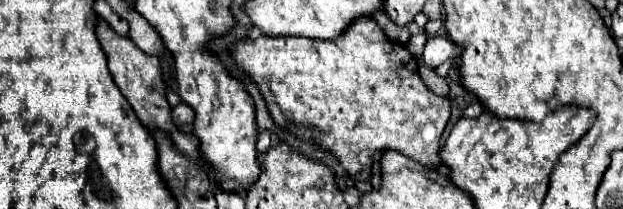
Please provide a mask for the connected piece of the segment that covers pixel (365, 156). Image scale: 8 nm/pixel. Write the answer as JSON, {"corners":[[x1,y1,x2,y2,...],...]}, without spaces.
{"corners":[[364,17,364,19,356,19,338,39,332,39,332,41,320,41,320,39,304,39,304,37,260,37,260,39,244,39,244,41,238,41,232,45,232,57,234,61,258,83,266,103,268,103,268,109,270,109,270,115,274,117,274,121,280,125,280,127,310,127,310,135,302,135,304,141,314,141,314,143,320,143,322,147,326,147,328,151,332,151,342,167,356,179,356,181,370,181,370,175,372,175,372,163,378,161,376,155,382,155,384,151,400,151,404,153,406,157,412,157,416,161,420,161,422,165,428,165,428,167,438,167,442,165,442,159,440,159,440,137,444,133,444,127,450,119,450,99,448,97,442,97,442,95,436,95,432,93,424,81,420,79,420,73,418,73,418,63,416,59,410,55,410,51,398,43,392,43,386,33,378,27,378,23,370,17]]}

